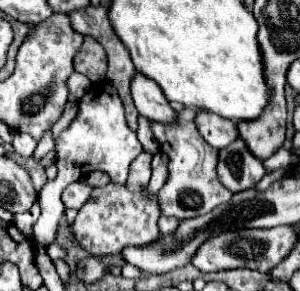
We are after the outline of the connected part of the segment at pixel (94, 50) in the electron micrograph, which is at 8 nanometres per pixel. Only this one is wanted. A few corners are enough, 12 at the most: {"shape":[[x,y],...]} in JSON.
{"shape":[[92,36],[74,56],[74,70],[106,80],[106,50]]}

